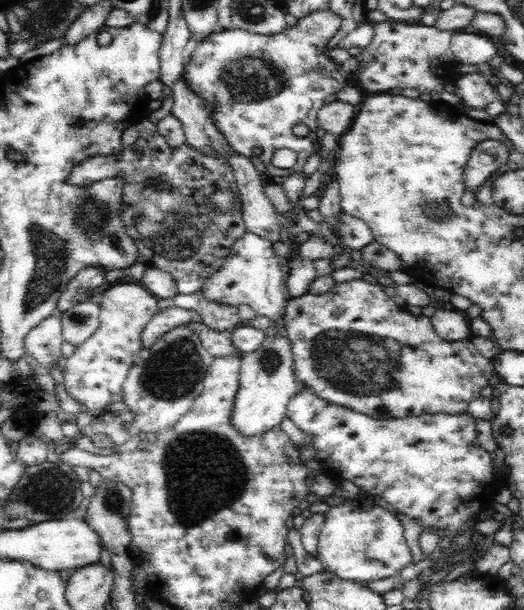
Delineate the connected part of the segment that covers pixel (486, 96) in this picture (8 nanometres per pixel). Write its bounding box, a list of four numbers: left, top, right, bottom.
[456,73,499,110]

